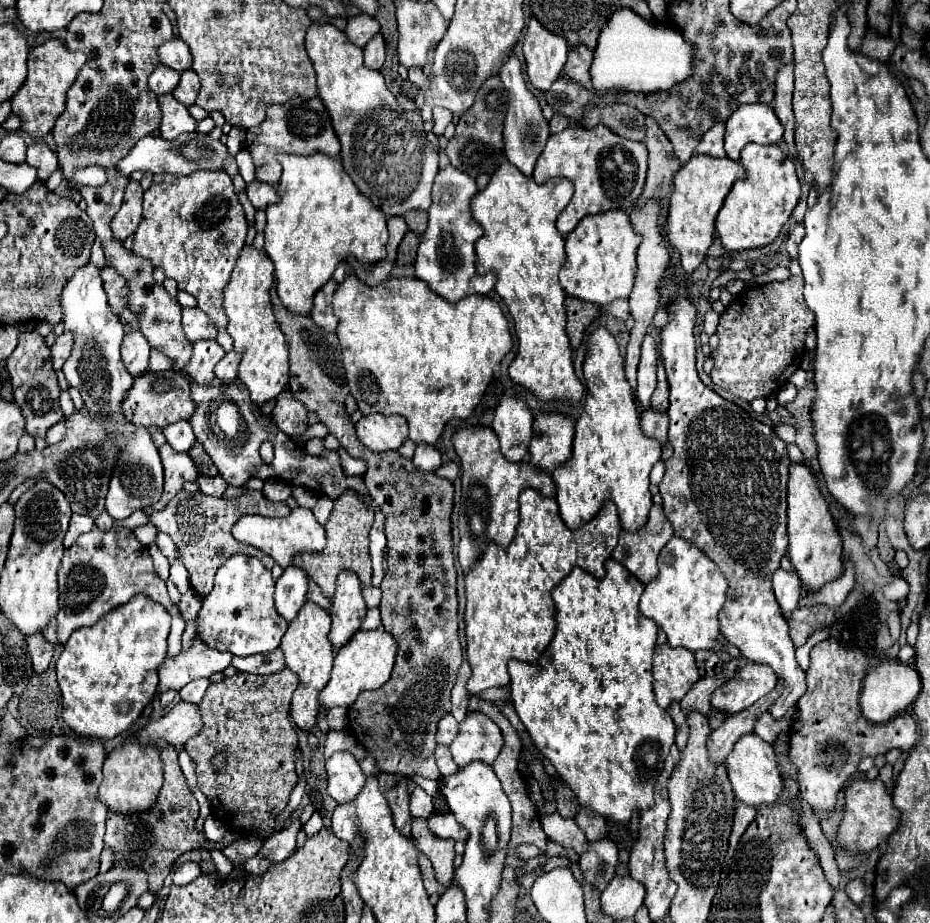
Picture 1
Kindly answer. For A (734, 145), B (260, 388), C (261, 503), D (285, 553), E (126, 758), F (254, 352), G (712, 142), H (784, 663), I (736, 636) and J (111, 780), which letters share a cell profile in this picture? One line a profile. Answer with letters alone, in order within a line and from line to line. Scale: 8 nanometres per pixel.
A
B F
C
D
E J
G
H I

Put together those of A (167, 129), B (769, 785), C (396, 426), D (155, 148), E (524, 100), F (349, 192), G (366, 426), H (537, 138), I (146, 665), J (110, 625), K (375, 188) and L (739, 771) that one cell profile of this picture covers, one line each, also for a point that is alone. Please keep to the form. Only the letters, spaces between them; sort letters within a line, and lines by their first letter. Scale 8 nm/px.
A
B L
C G
D
E H
F
I J
K

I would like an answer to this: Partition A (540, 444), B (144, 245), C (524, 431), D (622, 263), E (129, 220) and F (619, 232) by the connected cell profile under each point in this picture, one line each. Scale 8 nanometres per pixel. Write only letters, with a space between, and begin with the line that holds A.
A
B
C
D F
E

